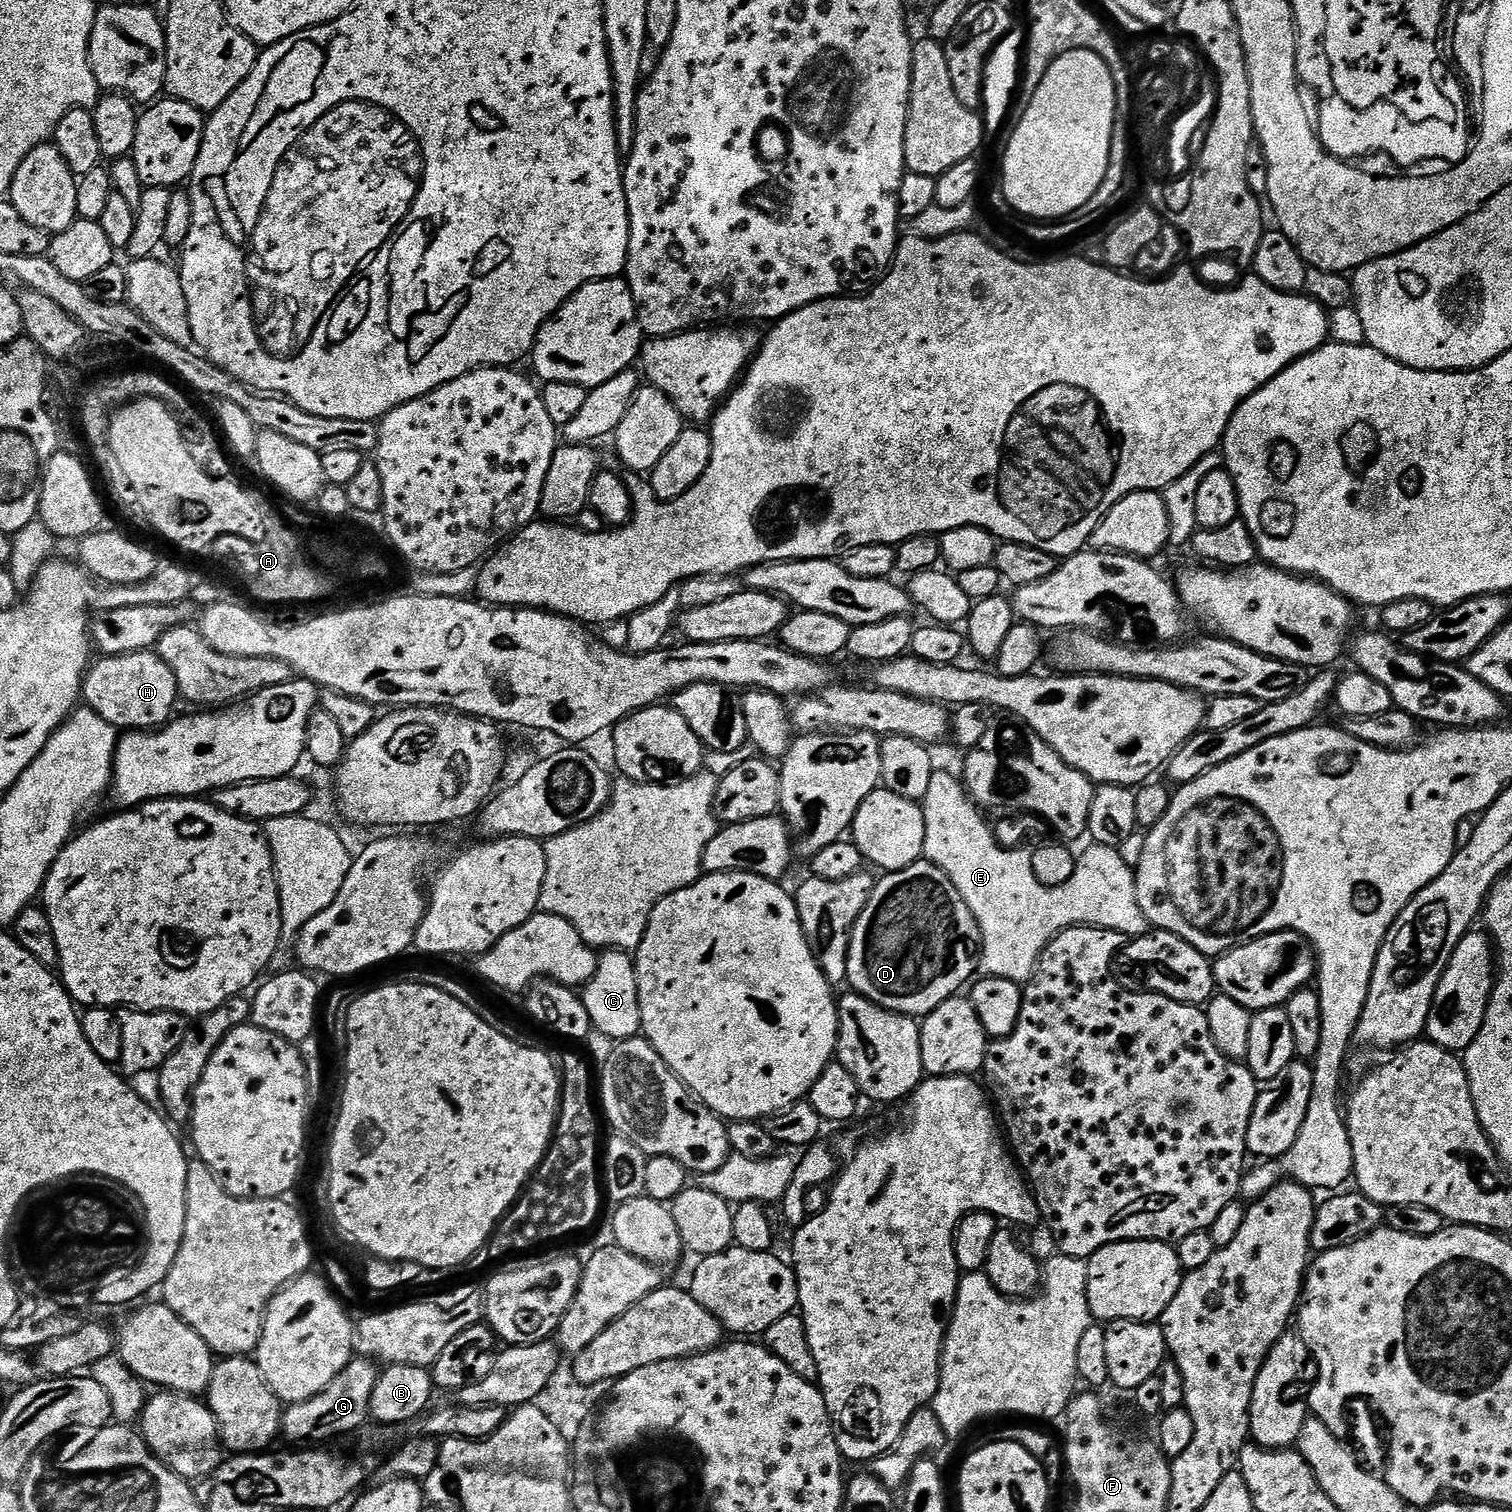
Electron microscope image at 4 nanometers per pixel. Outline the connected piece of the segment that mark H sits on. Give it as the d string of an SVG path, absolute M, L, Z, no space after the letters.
M156 650L97 659L84 675L83 703L117 730L155 730L169 723L179 696L174 674Z

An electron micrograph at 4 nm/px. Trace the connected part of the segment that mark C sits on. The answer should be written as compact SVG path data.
M608 952L596 961L596 973L582 989L586 1014L590 1014L592 1027L597 1033L609 1036L609 1041L619 1042L641 1035L642 1014L638 1006L638 978L636 962L624 952Z

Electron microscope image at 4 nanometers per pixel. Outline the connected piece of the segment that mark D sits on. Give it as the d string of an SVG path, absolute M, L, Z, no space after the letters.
M921 858L917 864L881 875L876 880L876 889L870 894L850 938L847 983L851 991L886 1010L923 1018L957 995L960 987L977 975L981 951L980 927L970 906L966 906L954 882L950 882L938 865Z

